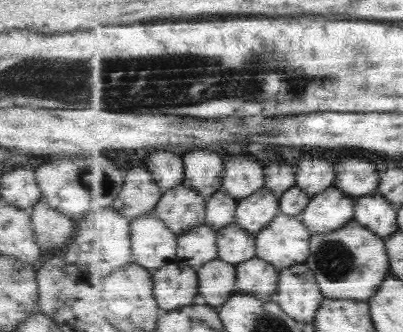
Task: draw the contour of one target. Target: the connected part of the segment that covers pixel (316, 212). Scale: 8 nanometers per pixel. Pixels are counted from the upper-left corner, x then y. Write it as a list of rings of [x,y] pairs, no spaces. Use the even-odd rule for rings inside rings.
[[[336,185],[320,195],[314,196],[308,204],[302,219],[311,233],[330,233],[342,229],[351,220],[357,219],[357,199]]]

